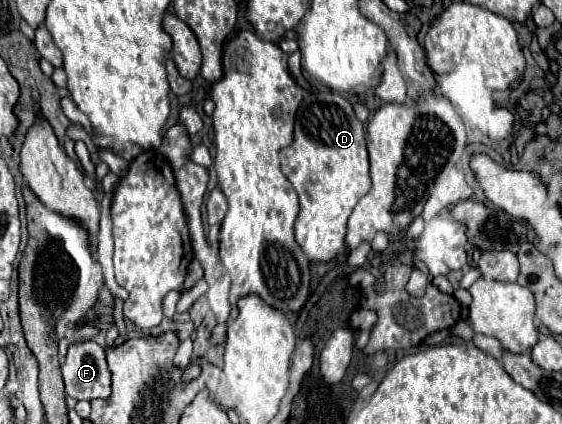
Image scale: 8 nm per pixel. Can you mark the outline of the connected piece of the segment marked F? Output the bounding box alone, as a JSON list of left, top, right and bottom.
[63,339,111,401]

